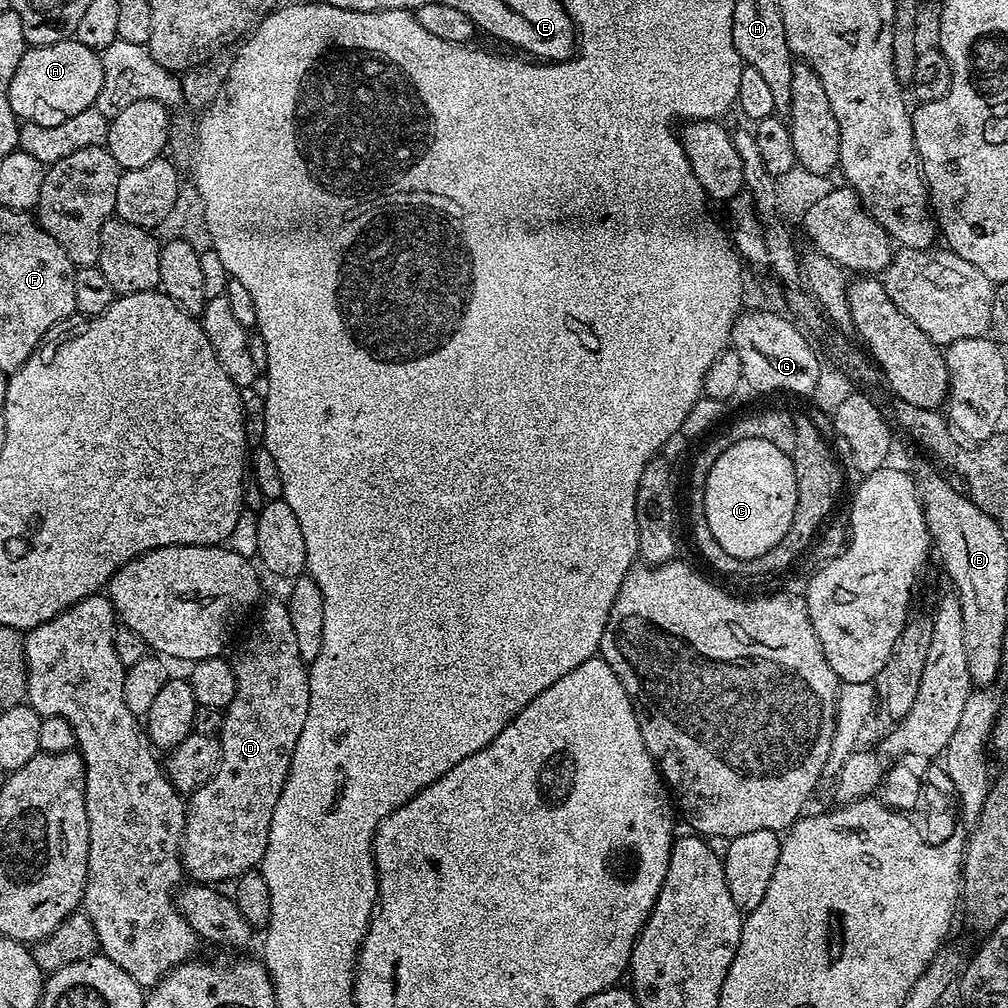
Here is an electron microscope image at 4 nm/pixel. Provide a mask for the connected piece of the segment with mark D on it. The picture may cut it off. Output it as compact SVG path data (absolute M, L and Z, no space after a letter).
M280 599L272 600L262 608L259 609L260 621L249 630L248 637L237 646L236 653L230 656L236 693L227 708L223 709L224 725L218 733L220 765L212 779L186 800L180 862L193 881L209 886L223 885L223 880L235 881L242 873L253 871L264 859L274 806L278 806L278 798L288 777L302 726L306 726L306 714L310 710L308 668L302 654L298 654L298 641L294 635L294 625L290 623L288 605Z

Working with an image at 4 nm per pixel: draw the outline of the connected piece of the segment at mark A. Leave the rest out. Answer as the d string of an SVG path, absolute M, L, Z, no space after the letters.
M75 38L57 44L28 46L22 54L22 62L18 62L18 70L14 70L14 78L10 78L10 106L21 121L58 126L58 122L66 122L66 118L74 118L74 114L82 114L82 110L95 105L103 77L101 53L82 46Z

